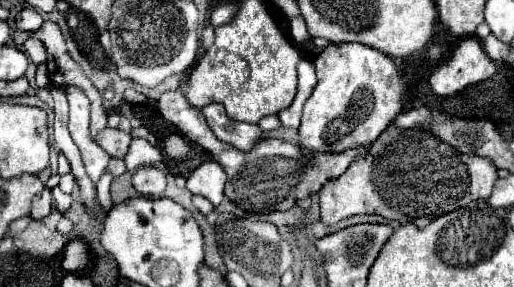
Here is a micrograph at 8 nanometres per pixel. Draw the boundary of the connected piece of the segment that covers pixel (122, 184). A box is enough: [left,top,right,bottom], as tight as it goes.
[110,171,138,203]

